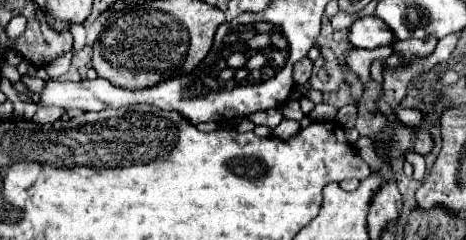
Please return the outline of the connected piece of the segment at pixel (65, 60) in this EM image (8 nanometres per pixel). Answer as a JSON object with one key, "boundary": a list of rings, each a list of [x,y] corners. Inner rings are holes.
{"boundary":[[[67,53],[67,55],[63,55],[63,57],[55,59],[55,61],[51,61],[51,65],[47,65],[45,71],[47,71],[47,75],[51,79],[57,79],[57,77],[61,77],[61,75],[67,73],[69,65],[71,65],[71,53]]]}

